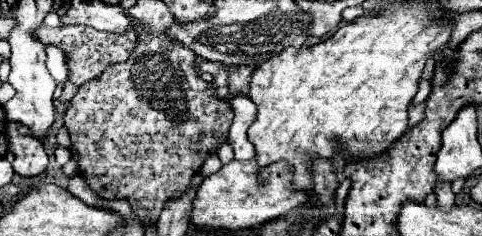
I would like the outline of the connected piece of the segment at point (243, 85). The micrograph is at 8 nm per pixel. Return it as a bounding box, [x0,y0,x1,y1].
[227,65,253,97]

